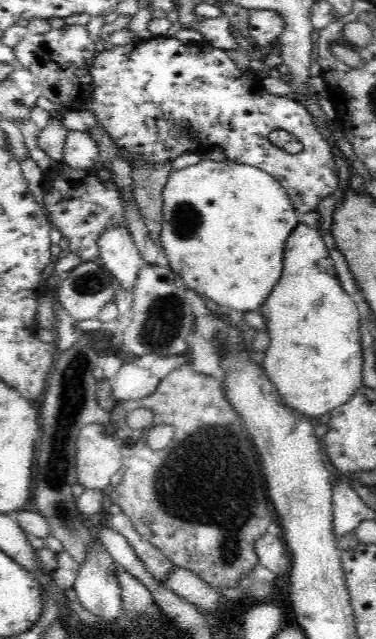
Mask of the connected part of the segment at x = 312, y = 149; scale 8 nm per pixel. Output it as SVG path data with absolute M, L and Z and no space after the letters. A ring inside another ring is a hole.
M155 35L153 39L149 39L149 41L135 40L123 46L108 45L108 50L105 50L102 54L95 53L93 67L89 69L89 73L93 78L93 84L95 84L95 91L93 91L91 101L87 101L87 105L81 105L79 109L93 112L98 119L100 127L105 128L107 134L115 140L115 145L119 145L121 148L125 148L127 152L131 152L135 162L151 162L151 164L155 164L155 166L162 166L167 162L172 163L172 161L175 161L177 157L184 153L200 153L210 147L221 146L224 149L227 160L238 164L251 165L273 176L285 188L297 213L307 213L308 211L316 210L319 201L325 199L327 196L337 194L339 174L337 165L335 164L335 158L333 158L334 153L332 152L332 147L329 145L329 142L321 135L321 132L319 132L317 124L313 121L313 116L295 100L293 96L277 96L267 93L259 80L249 78L247 71L243 72L237 67L237 63L227 55L227 50L213 47L212 42L204 40L203 44L185 44L181 43L175 36L171 38L169 36ZM276 130L283 130L293 134L302 143L302 150L299 153L291 154L277 147L269 139L269 135Z

